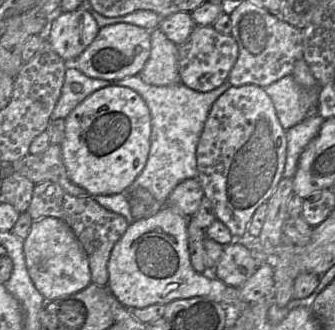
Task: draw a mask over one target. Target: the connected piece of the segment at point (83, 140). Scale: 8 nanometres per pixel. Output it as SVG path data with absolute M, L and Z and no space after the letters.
M104 87L88 96L64 120L64 139L59 145L70 181L85 189L90 196L113 195L128 191L143 170L150 151L150 111L143 98L127 87Z

